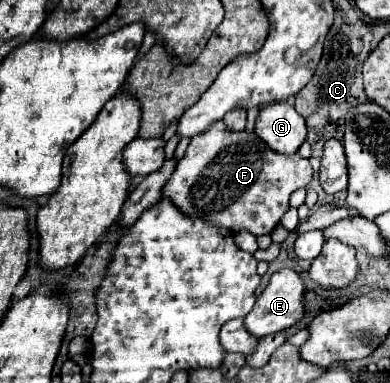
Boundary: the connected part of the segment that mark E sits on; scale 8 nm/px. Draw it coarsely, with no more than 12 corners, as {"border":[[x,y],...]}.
{"border":[[295,269],[273,273],[243,319],[257,339],[303,317]]}

